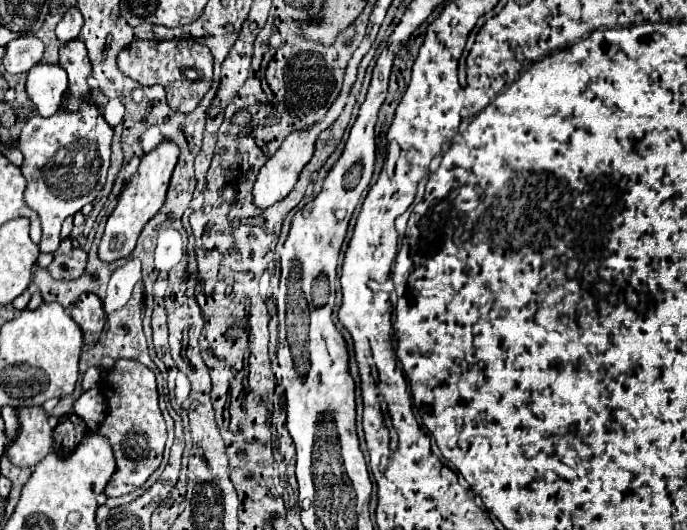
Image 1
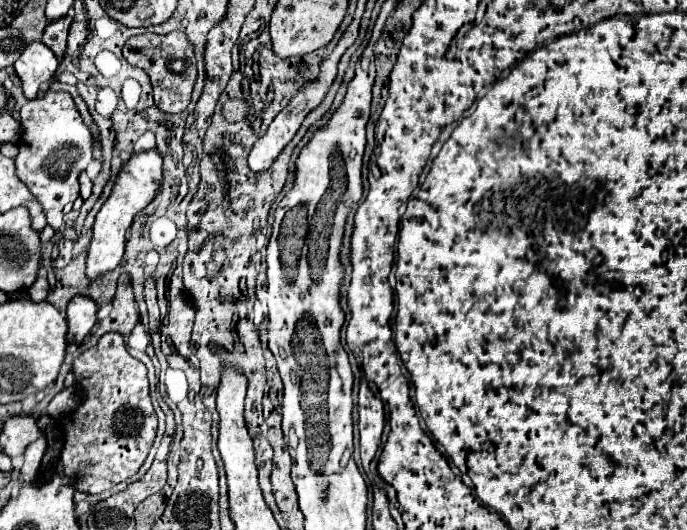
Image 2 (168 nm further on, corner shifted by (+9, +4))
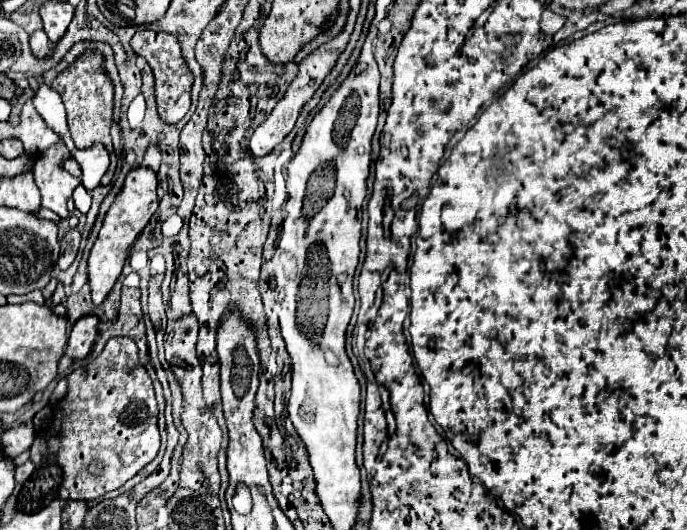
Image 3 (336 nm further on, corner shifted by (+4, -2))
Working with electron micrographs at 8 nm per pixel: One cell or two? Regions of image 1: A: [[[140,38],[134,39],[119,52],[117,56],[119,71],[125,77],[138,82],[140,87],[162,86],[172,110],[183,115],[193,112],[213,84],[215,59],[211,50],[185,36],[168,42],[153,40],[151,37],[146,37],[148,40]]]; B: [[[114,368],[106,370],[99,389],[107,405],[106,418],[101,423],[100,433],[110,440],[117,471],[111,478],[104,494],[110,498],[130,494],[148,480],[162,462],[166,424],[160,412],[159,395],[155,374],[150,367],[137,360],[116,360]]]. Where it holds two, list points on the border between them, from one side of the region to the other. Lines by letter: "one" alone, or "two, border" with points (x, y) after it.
A: one
B: one

